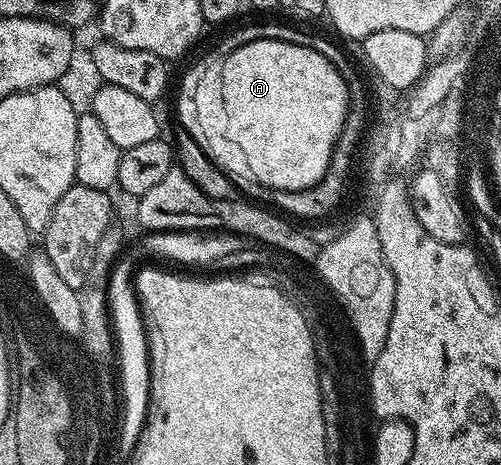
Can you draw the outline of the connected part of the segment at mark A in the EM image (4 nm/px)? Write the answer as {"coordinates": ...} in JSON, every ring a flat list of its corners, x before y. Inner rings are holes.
{"coordinates":[[259,39,255,43,240,45,233,57,225,63,225,105,229,105,229,125,233,125,233,137,241,141,253,173,261,177,261,187,272,191,311,189,320,183,329,170,333,148,345,129,348,115,348,87,343,75,319,51,311,47,297,46,286,41]]}

